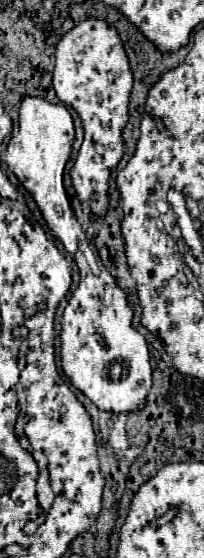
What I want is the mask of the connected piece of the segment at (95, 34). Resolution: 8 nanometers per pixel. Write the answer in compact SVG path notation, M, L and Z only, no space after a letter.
M87 19L63 35L55 51L53 87L57 97L71 105L83 119L85 141L71 169L71 183L81 203L91 209L91 215L103 219L109 209L109 179L111 171L123 157L121 131L127 125L129 93L133 73L125 55L123 43L111 23Z

